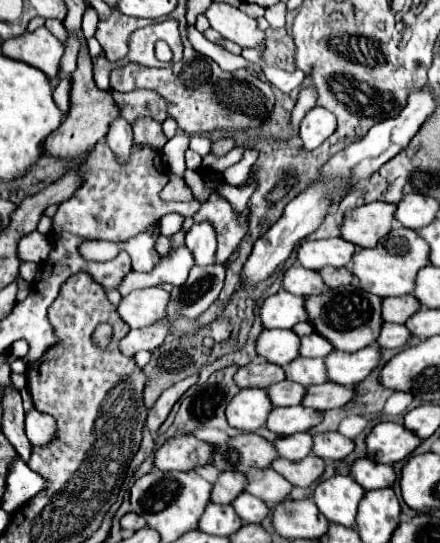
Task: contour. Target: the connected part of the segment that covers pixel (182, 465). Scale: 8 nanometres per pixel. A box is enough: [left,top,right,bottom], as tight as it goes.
[155,435,213,471]

